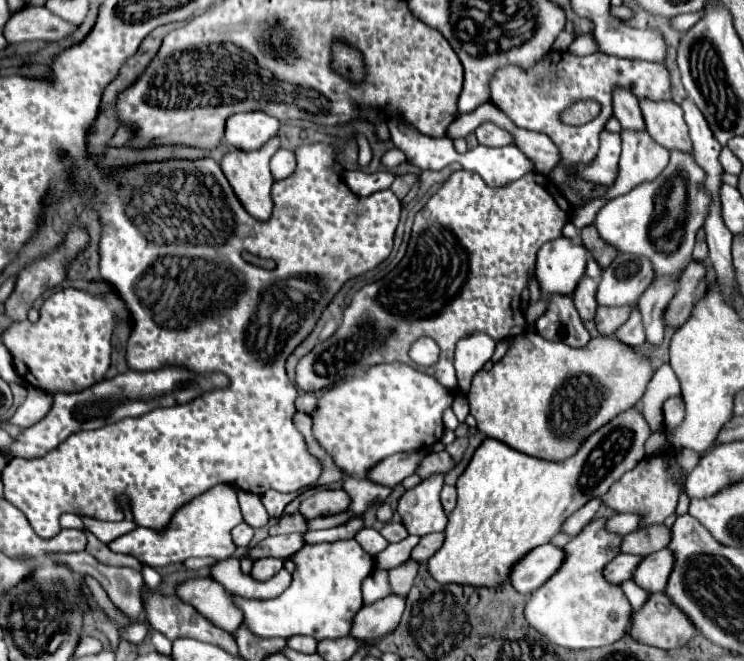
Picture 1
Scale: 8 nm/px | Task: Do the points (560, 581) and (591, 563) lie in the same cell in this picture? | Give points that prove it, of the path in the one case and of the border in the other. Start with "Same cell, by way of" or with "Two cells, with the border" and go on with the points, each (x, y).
Same cell, by way of (576, 565)

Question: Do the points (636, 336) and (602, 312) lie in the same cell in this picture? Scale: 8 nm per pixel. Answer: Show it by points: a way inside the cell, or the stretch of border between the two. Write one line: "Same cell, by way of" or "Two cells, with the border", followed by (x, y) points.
Two cells, with the border (614, 336), (615, 331), (617, 331), (619, 327), (622, 327), (625, 324), (625, 321), (627, 321), (627, 319), (629, 318), (632, 306)

